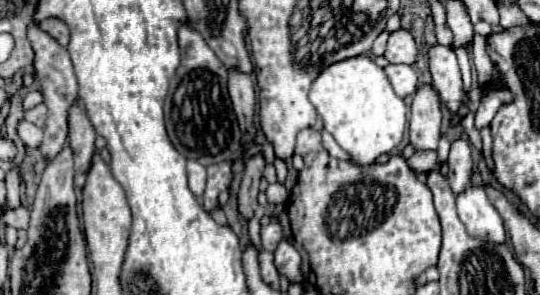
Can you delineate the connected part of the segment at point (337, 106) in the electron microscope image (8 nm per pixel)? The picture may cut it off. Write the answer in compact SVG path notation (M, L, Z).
M370 56L348 58L324 68L310 88L310 102L318 110L324 128L350 154L354 166L370 166L378 156L392 152L402 142L406 104L394 94L384 68L376 66Z

